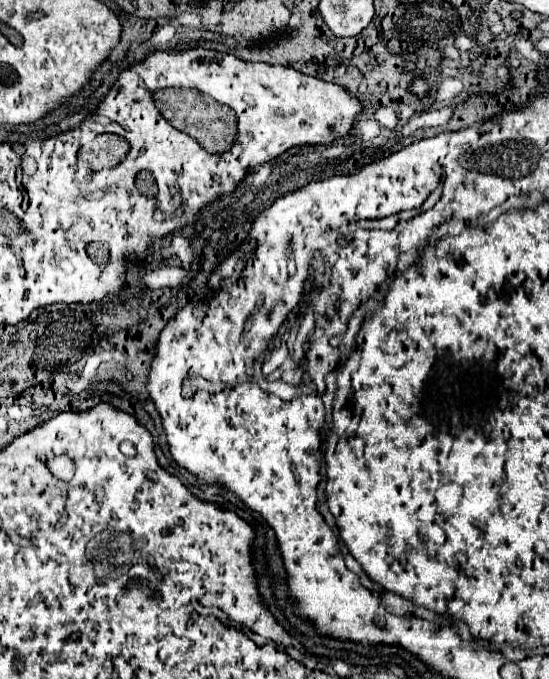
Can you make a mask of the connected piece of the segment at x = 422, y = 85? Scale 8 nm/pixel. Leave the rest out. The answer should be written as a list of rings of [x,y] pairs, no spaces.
[[[414,76],[412,78],[412,82],[410,82],[410,94],[416,94],[418,98],[426,98],[428,96],[428,92],[432,90],[432,86],[422,78],[422,76]]]

